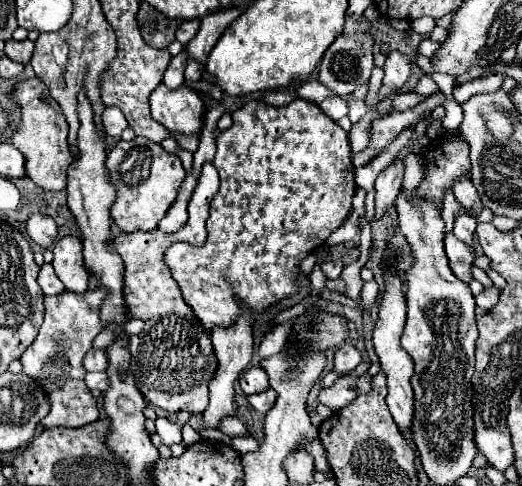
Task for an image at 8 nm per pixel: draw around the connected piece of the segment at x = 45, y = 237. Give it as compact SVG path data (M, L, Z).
M35 213L27 219L27 233L39 247L51 247L57 241L55 221L41 213Z

